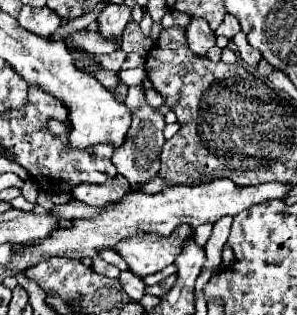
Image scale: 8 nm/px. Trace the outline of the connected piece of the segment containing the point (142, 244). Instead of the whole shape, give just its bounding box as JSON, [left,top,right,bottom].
[116,225,194,277]

